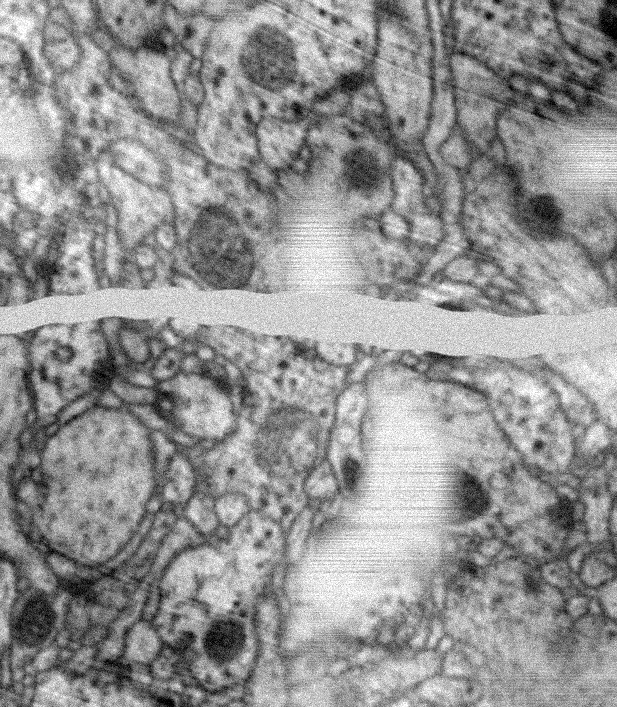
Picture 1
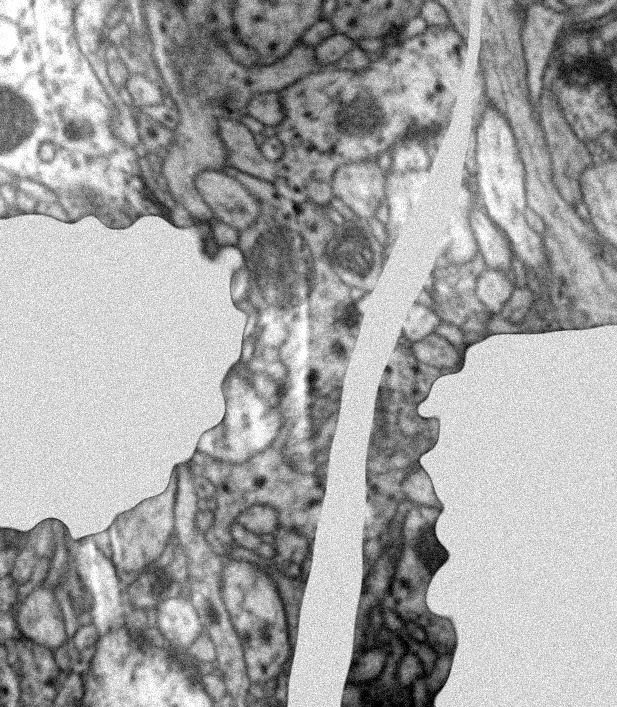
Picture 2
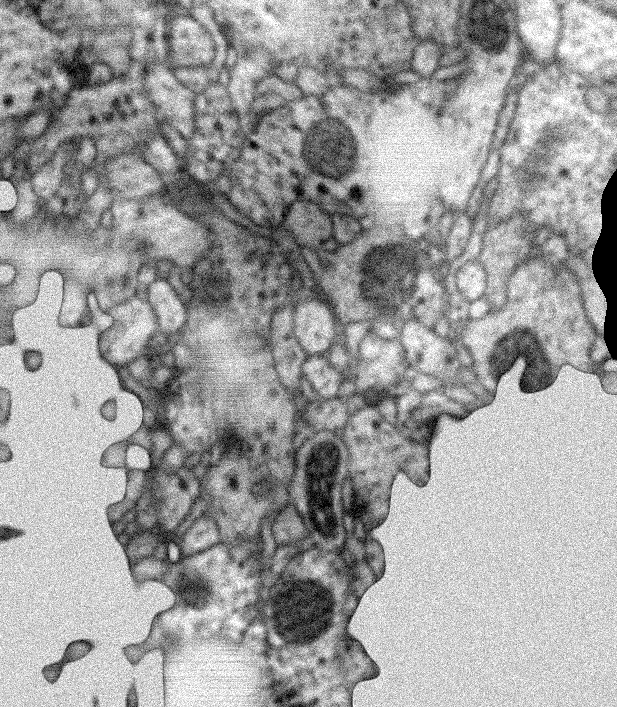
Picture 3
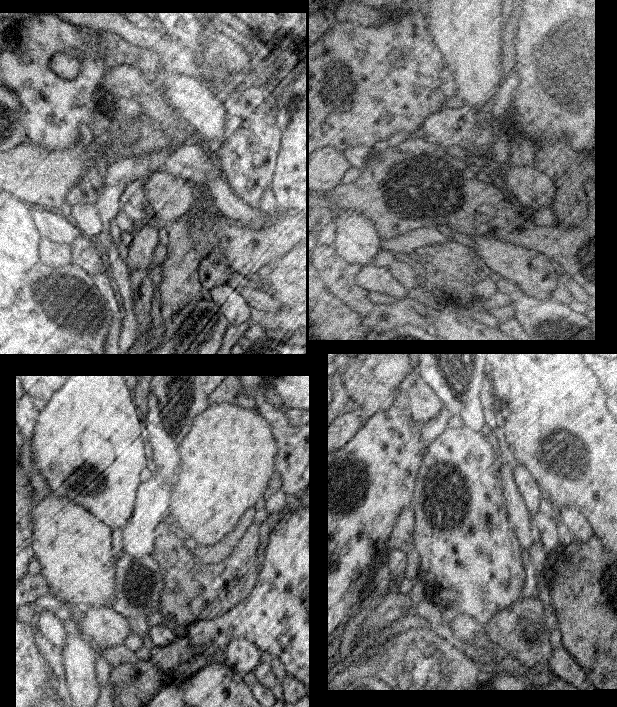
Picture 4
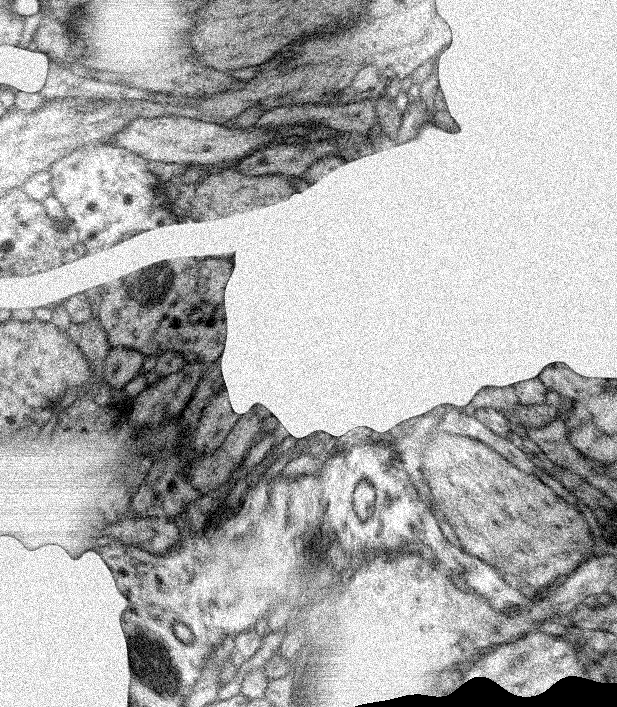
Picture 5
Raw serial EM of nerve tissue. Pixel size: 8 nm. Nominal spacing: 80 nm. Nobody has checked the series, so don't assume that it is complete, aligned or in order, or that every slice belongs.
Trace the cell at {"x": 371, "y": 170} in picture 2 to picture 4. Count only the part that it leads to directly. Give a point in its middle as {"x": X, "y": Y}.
{"x": 324, "y": 170}

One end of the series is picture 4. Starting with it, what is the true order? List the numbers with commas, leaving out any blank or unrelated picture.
4, 3, 1, 5, 2

